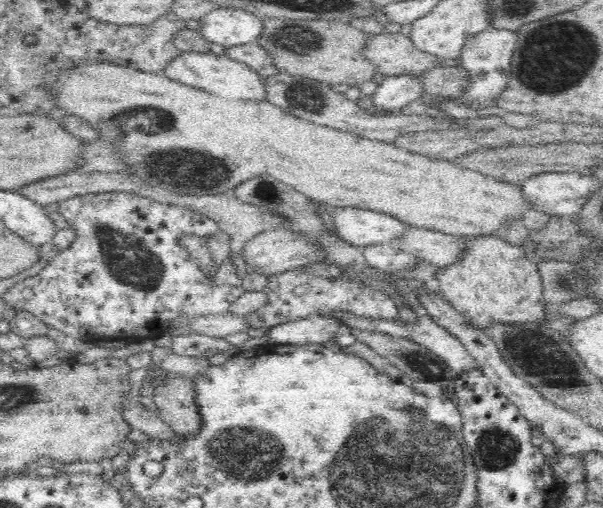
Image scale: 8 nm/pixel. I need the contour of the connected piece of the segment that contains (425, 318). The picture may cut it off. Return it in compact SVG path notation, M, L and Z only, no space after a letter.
M422 311L418 316L416 322L410 324L410 322L402 322L400 318L374 318L374 317L361 317L354 314L340 314L340 317L345 320L347 326L358 331L366 332L378 332L379 334L384 334L390 336L391 338L398 338L402 340L408 340L414 342L430 352L440 356L452 370L454 370L459 375L464 374L464 372L481 372L484 375L484 367L480 367L480 363L476 361L476 358L472 356L472 353L468 352L466 345L458 339L458 337L452 335L448 328L442 324L438 324L436 318L432 318L425 311Z

